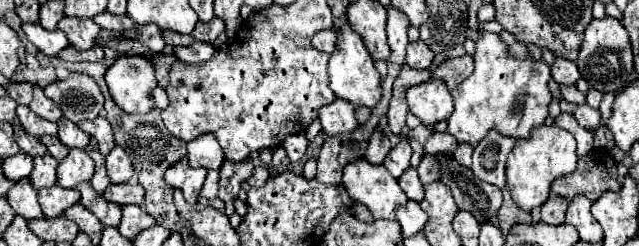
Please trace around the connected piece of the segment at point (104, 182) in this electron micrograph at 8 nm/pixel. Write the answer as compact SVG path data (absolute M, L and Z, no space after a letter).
M95 139L89 141L87 153L89 153L89 157L95 161L95 175L93 175L93 179L91 179L89 183L91 183L91 187L93 187L97 193L103 193L111 181L109 181L107 171L105 171L105 157L99 153Z

